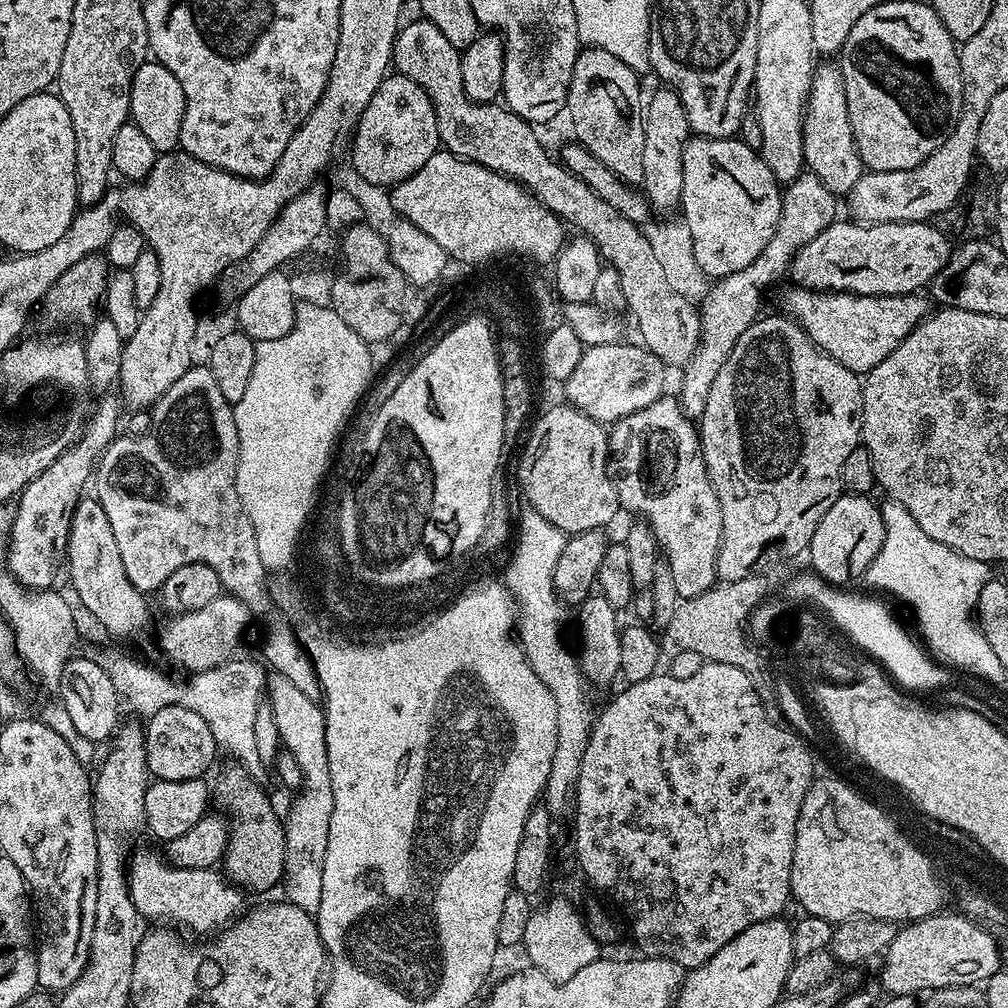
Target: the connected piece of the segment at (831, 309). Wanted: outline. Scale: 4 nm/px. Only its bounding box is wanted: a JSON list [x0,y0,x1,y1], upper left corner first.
[784,286,930,376]

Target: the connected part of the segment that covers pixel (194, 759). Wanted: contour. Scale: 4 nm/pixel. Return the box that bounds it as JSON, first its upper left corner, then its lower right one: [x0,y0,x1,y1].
[144,705,218,782]

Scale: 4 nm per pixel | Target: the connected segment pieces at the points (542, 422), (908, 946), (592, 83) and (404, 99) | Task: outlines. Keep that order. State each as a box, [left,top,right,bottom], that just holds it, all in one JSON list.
[[520,402,621,534],[880,910,1001,996],[567,47,646,186],[350,74,440,186]]

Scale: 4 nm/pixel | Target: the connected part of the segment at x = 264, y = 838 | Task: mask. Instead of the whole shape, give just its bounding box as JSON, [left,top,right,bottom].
[214,766,286,892]

